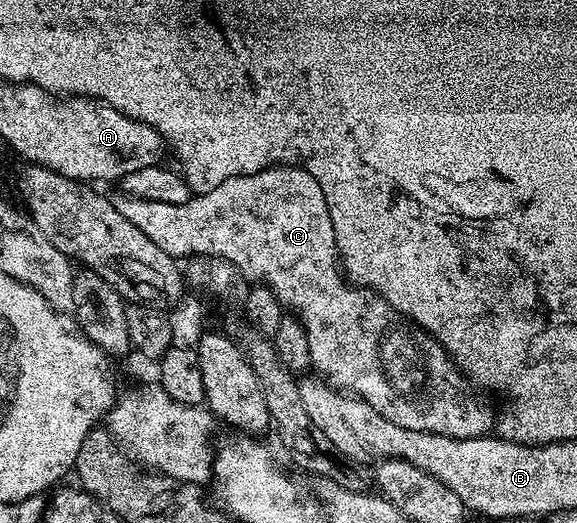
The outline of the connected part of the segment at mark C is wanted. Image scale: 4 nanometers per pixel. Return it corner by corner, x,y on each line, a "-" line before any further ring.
304,165
268,166
267,169
254,174
235,176
231,180
223,180
223,184
219,184
219,188
211,188
211,192
193,194
183,204
159,204
159,200
139,200
121,196
121,199
116,199
115,205
120,215
126,220
131,220
131,224
135,224
135,228
139,228
139,232
143,232
147,240
154,242
158,248
163,248
163,252
167,252
172,258
178,260
186,256
222,258
230,262
250,283
271,288
271,292
280,300
282,307
292,312
305,329
307,348
311,348
312,369
329,385
336,386
338,390
348,392
353,397
362,398
364,402
371,404
371,408
375,408
379,416
391,420
391,424
399,424
399,428
411,428
415,432
442,434
448,438
484,438
492,431
489,430
492,426
494,429
495,414
493,418
492,404
476,394
478,391
474,389
469,379
454,366
449,353
421,326
414,326
408,318
402,318
400,312
391,308
391,304
387,304
387,300
381,295
373,293
372,290
354,286
347,281
341,268
341,259
337,257
337,241
331,224
331,216
327,212
327,200
323,196
323,188
319,188
315,176
311,176
311,172
307,172

